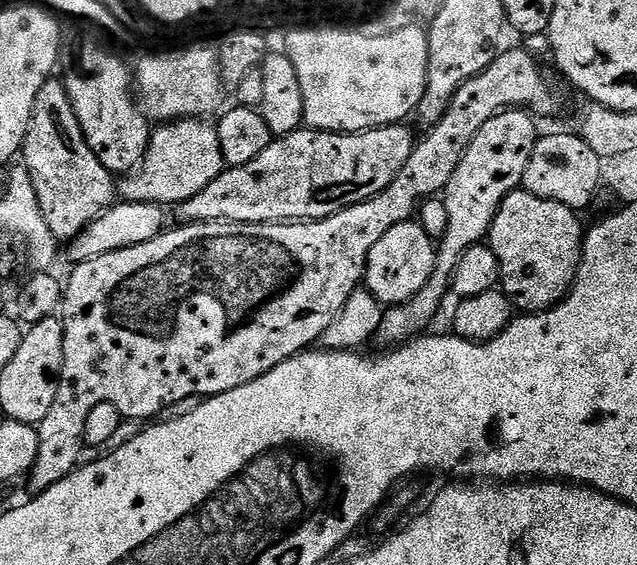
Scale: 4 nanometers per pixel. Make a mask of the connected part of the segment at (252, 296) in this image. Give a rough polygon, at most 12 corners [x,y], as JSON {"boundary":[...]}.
{"boundary":[[524,49],[377,197],[184,223],[75,266],[33,490],[141,423],[315,346],[482,123],[560,109]]}

